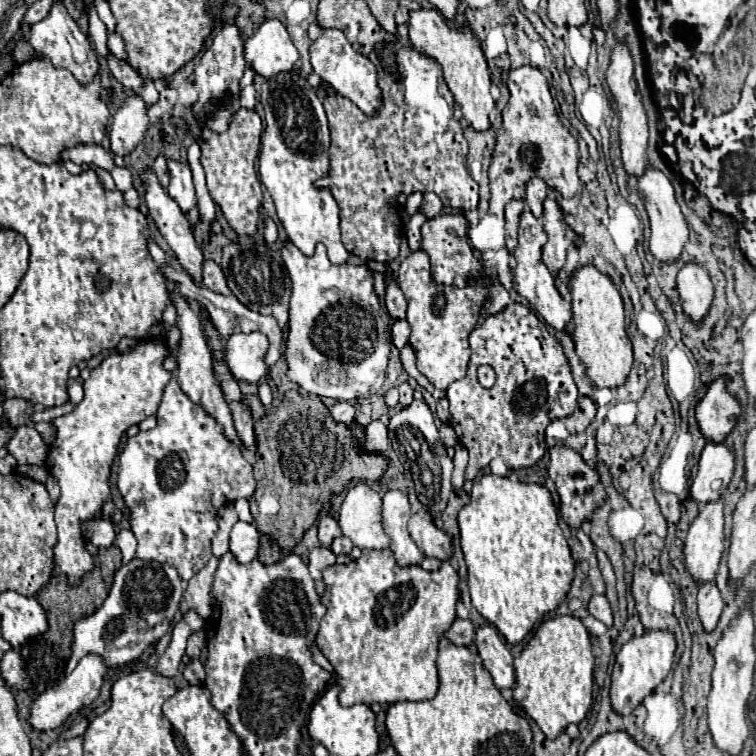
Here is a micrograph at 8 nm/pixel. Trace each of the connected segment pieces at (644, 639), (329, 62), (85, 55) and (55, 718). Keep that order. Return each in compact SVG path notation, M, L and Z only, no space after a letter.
M644 632L642 636L632 638L622 646L616 654L616 664L612 670L612 686L610 686L610 704L618 716L628 716L636 706L642 704L646 696L650 696L656 686L666 678L674 662L676 640L670 632Z
M336 28L324 30L322 36L310 44L310 60L312 60L314 72L324 82L328 82L340 96L352 100L362 112L370 116L380 108L380 88L376 84L376 66L366 56L358 54L340 30Z
M54 2L52 10L48 12L48 16L40 22L36 22L30 28L30 36L28 36L30 46L36 50L36 54L40 58L48 58L56 68L66 68L74 74L74 78L86 86L94 80L94 74L98 72L100 64L98 64L98 56L88 40L88 36L78 28L78 24L70 18L66 6L62 2Z
M94 654L84 656L70 676L66 676L56 686L50 686L48 690L44 690L40 696L36 696L32 700L32 704L30 704L30 718L28 718L32 730L46 732L46 730L60 728L72 712L80 710L82 706L92 704L92 700L98 696L98 692L102 688L104 674L106 674L106 666L102 664L102 660L98 656L94 656Z

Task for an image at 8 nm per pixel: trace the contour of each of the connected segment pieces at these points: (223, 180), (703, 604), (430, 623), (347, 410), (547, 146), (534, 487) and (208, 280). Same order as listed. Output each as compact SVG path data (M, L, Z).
M240 108L232 114L226 132L214 132L202 142L202 166L210 198L220 206L224 218L238 236L254 236L258 232L260 208L262 208L262 184L258 178L258 150L260 150L262 122L256 110Z
M714 582L702 584L698 590L698 618L704 626L704 632L714 632L720 612L722 612L722 598Z
M362 550L358 560L348 564L334 564L324 570L326 592L322 604L326 608L316 634L316 646L330 660L340 686L340 704L350 708L354 704L392 704L392 702L420 702L436 696L438 672L436 652L440 636L450 628L456 618L458 600L458 572L450 562L444 562L440 570L426 572L420 566L396 564L392 550Z
M336 402L332 408L330 408L330 414L336 422L342 422L342 424L352 424L354 422L354 406L348 404L348 402Z
M522 66L510 70L506 86L510 90L510 100L502 110L502 126L496 136L492 164L488 170L492 192L490 212L504 214L504 206L508 204L508 200L524 198L524 184L532 176L542 178L564 198L578 194L582 190L582 184L576 174L578 144L556 116L546 78L538 68Z
M484 474L474 482L470 502L458 514L458 526L462 552L468 566L472 606L498 628L506 642L522 642L534 630L534 626L540 624L544 616L556 610L558 604L566 598L574 574L574 560L558 526L558 512L550 492L540 484L524 484L510 478Z
M206 260L204 266L202 266L202 284L206 288L212 288L212 292L220 292L224 296L230 294L220 266L216 262L212 262L212 260Z

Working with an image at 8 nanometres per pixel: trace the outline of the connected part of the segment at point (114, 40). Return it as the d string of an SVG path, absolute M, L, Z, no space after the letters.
M110 34L110 36L108 36L108 48L110 48L110 52L112 52L114 56L118 56L120 60L128 60L128 54L124 52L124 42L122 42L122 38L120 38L118 34Z

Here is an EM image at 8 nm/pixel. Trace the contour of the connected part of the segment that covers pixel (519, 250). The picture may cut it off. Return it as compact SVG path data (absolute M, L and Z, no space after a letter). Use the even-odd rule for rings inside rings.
M524 208L524 212L520 214L518 246L512 252L512 260L516 264L510 264L510 272L512 272L512 278L514 278L514 290L530 302L530 306L536 310L536 314L548 326L552 326L556 330L566 330L570 320L572 320L572 312L570 312L570 304L564 302L562 296L558 294L550 270L542 264L542 246L544 246L544 242L546 242L546 234L542 230L542 222L538 218L534 218L532 212L528 212L528 208Z

